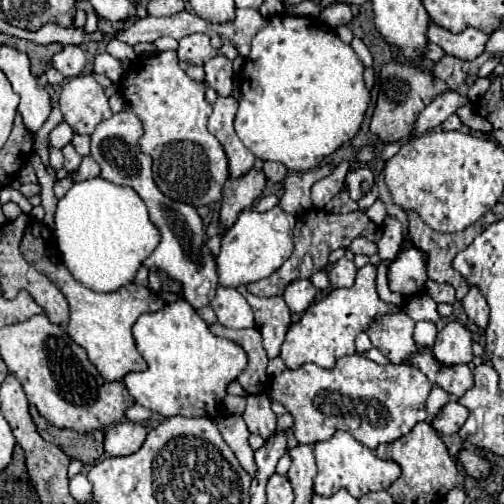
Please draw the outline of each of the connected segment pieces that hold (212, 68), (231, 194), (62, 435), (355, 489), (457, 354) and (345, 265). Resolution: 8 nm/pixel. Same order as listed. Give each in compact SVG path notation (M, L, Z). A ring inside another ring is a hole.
M216 56L204 64L206 84L216 90L218 96L232 94L232 62L224 56Z
M250 170L246 176L236 180L226 180L222 190L222 206L220 206L220 224L230 228L238 214L252 206L252 202L262 194L266 184L264 172Z
M30 406L30 414L32 414L32 420L34 420L40 436L46 442L56 444L70 460L80 460L82 464L94 464L96 460L100 460L104 456L104 446L102 446L104 434L100 430L82 434L82 432L74 432L74 430L56 428L46 418L42 418L34 406Z
M336 430L332 438L324 442L316 442L314 456L316 456L316 466L318 466L318 474L314 478L314 492L320 496L332 496L340 488L346 488L354 498L360 498L372 490L386 490L402 474L396 462L378 458L374 450L354 440L346 430Z
M448 322L436 336L434 358L442 364L468 364L472 356L472 332L460 322Z
M340 258L338 262L330 264L324 268L328 278L330 278L330 284L332 288L350 288L354 284L354 278L356 278L356 266L352 260L348 258Z

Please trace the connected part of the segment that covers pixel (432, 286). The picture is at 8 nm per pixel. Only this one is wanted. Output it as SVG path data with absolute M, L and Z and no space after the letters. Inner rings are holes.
M434 280L426 282L426 292L432 296L434 302L446 302L446 304L454 304L456 296L454 296L454 288L450 284L438 284Z

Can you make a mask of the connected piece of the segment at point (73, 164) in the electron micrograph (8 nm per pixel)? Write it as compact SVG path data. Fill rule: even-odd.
M66 144L66 146L62 148L62 154L64 154L64 168L66 168L68 172L72 172L72 170L76 170L76 168L80 166L82 156L78 156L78 152L74 150L72 144Z

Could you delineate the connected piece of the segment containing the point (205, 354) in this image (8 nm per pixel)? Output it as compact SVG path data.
M176 300L158 312L138 316L132 334L148 368L144 372L128 372L122 382L138 404L166 418L176 414L214 418L220 414L226 386L246 366L246 352L236 342L214 336L186 300Z

